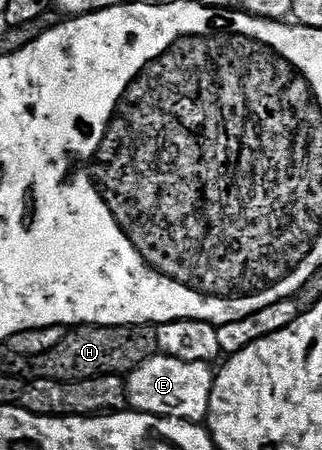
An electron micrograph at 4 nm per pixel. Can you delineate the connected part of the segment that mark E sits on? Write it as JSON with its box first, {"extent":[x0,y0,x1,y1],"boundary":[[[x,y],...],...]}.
{"extent":[126,352,215,423],"boundary":[[[161,352],[144,360],[126,378],[126,401],[129,409],[161,418],[179,418],[185,422],[205,423],[210,411],[215,367],[208,362],[176,360]]]}

